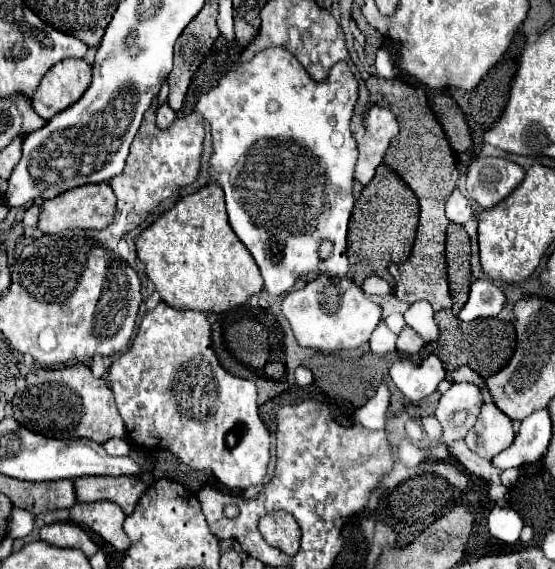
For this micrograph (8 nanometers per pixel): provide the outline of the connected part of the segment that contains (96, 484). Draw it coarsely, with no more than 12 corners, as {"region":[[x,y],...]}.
{"region":[[140,475],[78,477],[78,501],[112,501],[130,515],[148,485]]}

